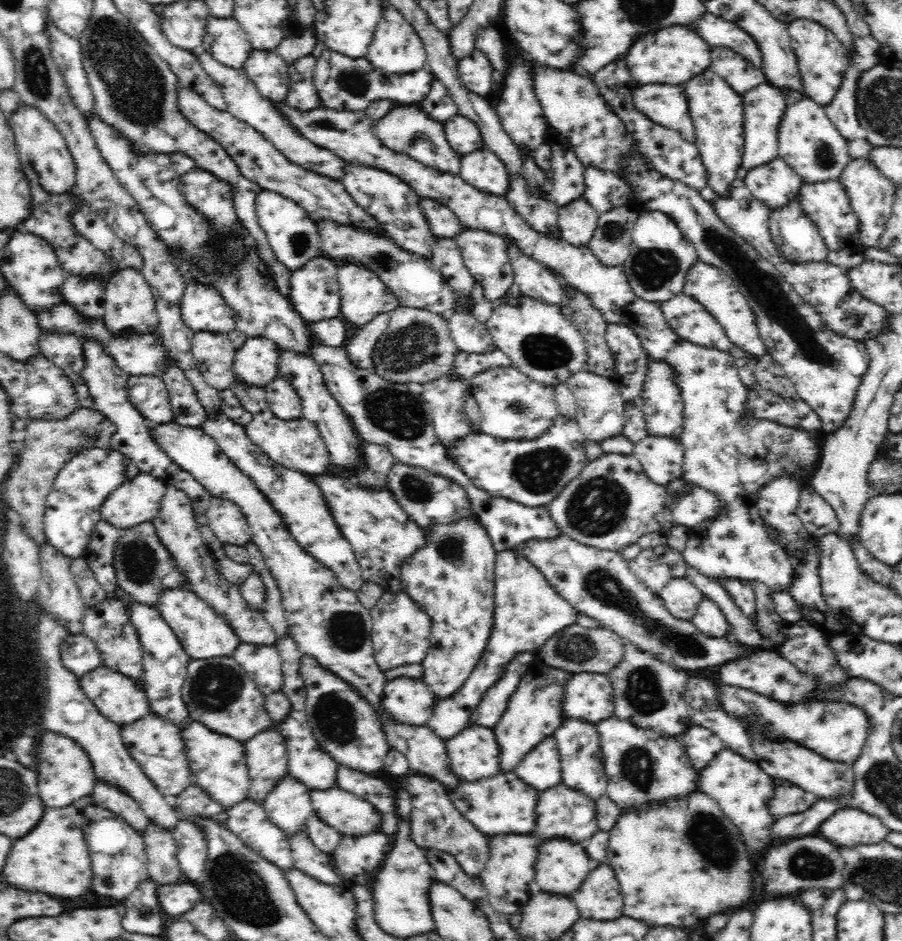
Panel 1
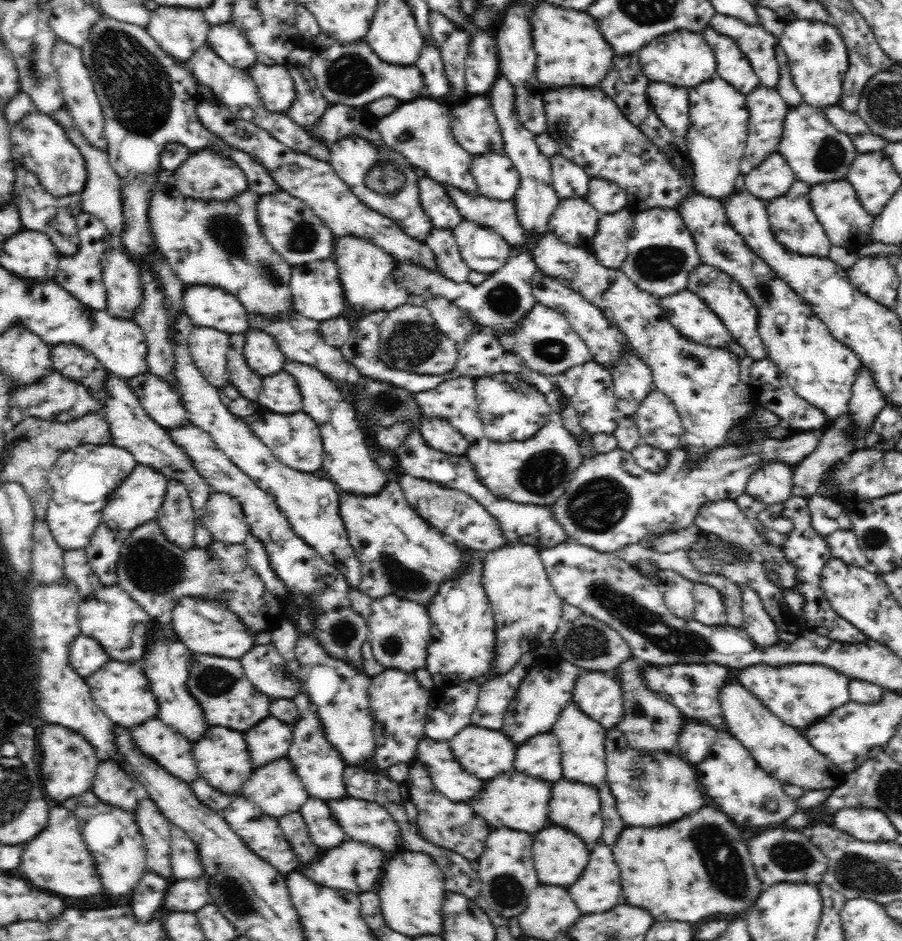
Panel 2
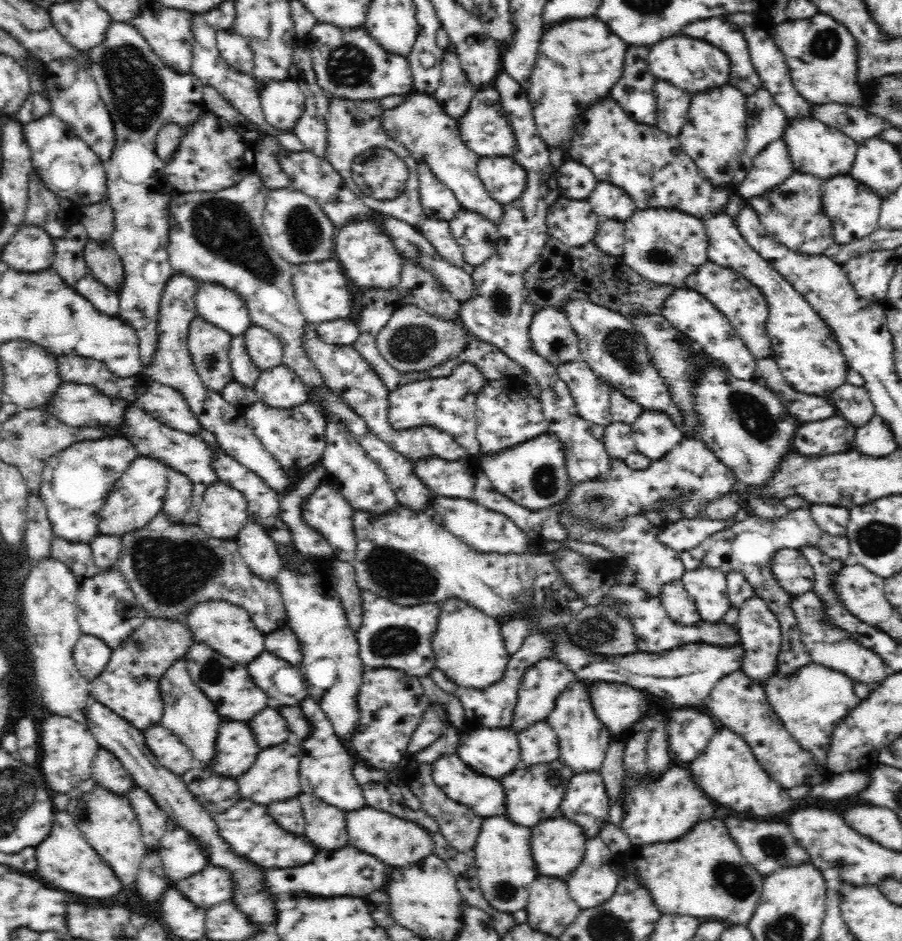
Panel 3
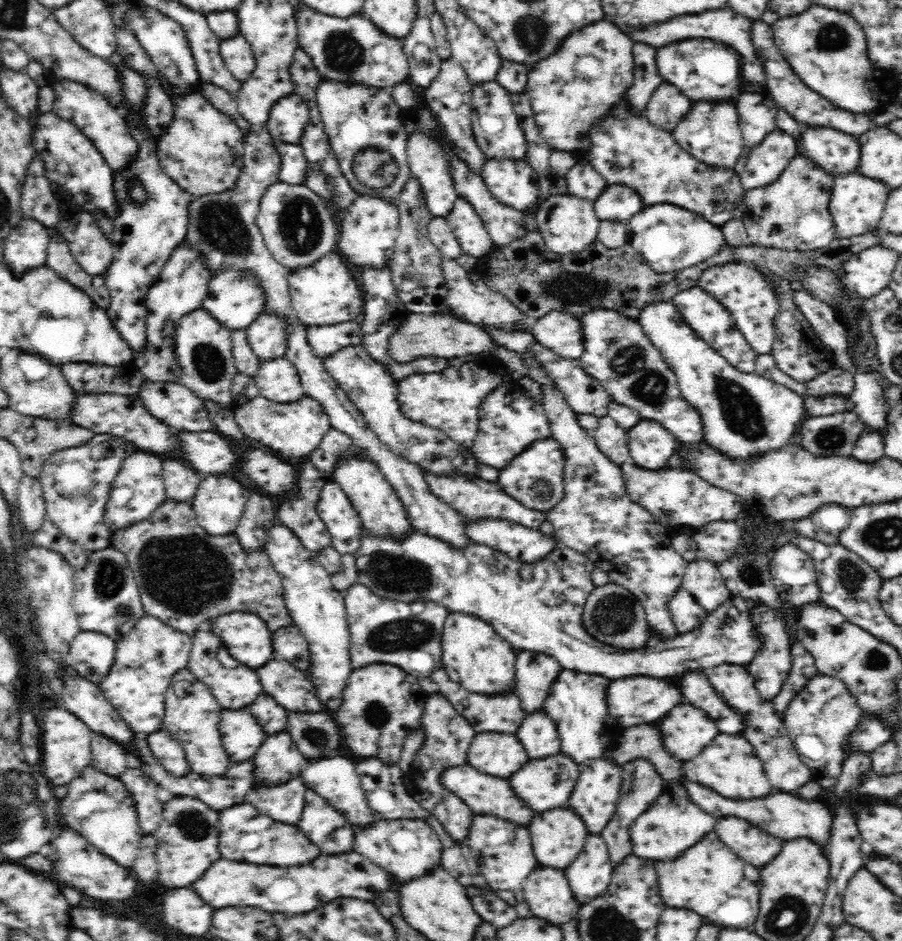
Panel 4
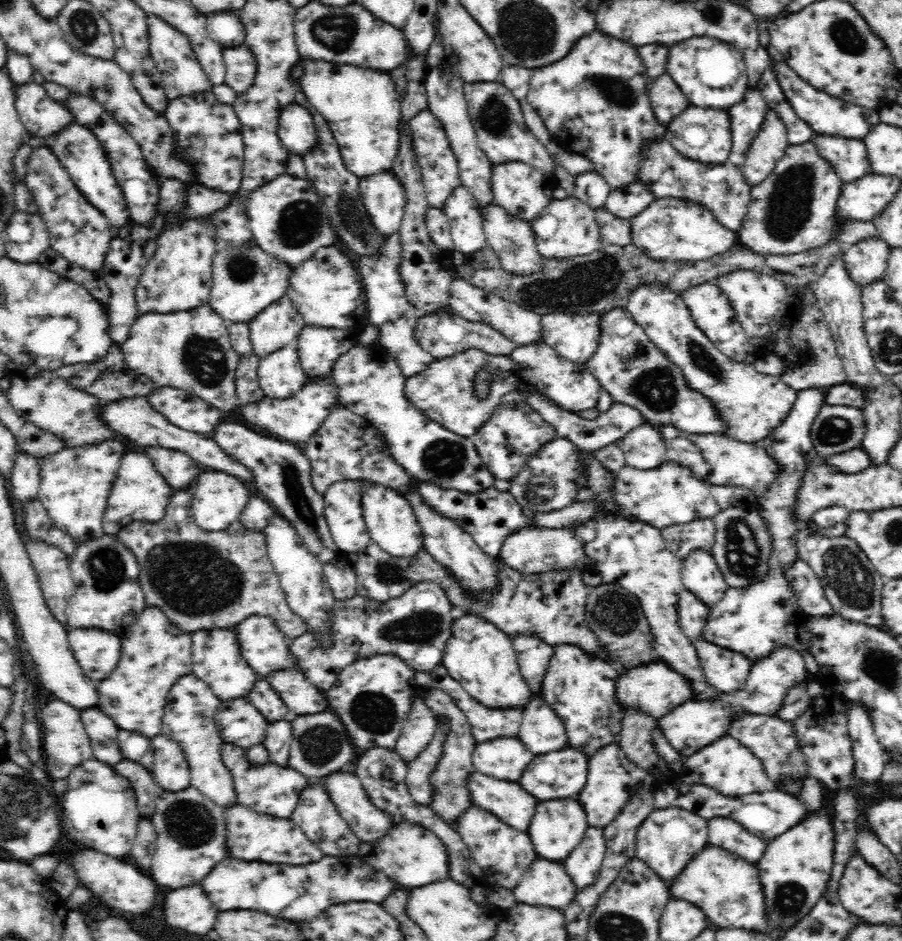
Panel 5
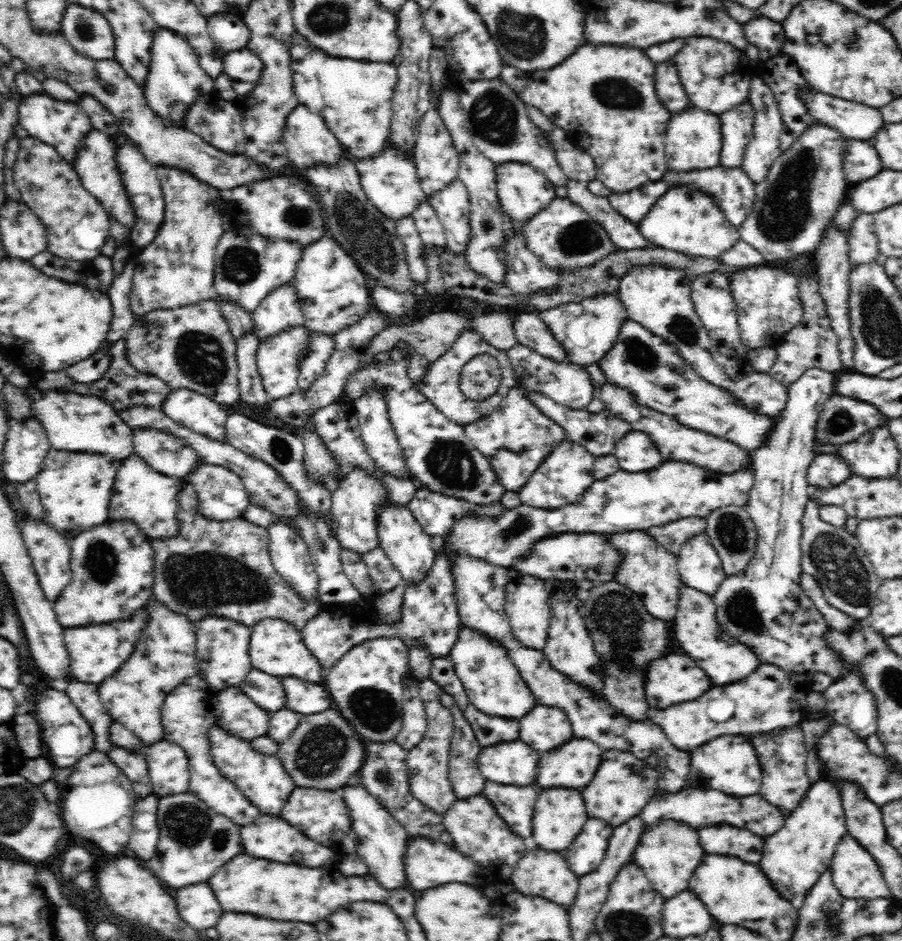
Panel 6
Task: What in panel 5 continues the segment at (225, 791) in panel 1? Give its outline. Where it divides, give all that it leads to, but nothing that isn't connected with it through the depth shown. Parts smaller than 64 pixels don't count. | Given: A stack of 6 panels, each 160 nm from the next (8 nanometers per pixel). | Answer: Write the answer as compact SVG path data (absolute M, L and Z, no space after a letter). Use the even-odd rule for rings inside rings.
M247 698L221 701L215 721L223 743L246 750L263 743L269 725Z

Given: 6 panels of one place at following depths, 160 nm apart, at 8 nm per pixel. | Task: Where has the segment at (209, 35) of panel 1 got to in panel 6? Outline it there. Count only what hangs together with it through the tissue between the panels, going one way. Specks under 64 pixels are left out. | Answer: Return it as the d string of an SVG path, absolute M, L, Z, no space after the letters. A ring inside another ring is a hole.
M248 49L227 52L223 58L223 73L230 79L237 95L249 93L258 84L262 72L262 60Z

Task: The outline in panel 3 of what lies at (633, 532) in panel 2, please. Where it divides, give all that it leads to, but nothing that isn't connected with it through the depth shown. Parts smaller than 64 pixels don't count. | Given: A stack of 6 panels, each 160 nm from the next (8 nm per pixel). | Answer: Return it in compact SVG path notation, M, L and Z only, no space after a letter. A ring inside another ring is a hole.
M836 414L826 420L801 424L794 434L791 450L808 456L824 456L829 454L844 453L846 444L855 439L855 426L850 425L844 417ZM683 438L666 456L652 461L644 470L632 470L624 459L611 458L610 468L606 470L606 474L602 474L602 478L588 478L584 482L576 482L574 486L569 486L566 497L559 503L559 510L566 513L568 517L576 519L580 525L586 525L587 528L599 532L616 528L616 525L619 525L628 515L645 516L647 512L662 514L665 511L664 507L676 509L682 515L680 519L703 518L705 506L724 495L736 492L736 483L738 480L734 472L721 462L704 441L700 438Z

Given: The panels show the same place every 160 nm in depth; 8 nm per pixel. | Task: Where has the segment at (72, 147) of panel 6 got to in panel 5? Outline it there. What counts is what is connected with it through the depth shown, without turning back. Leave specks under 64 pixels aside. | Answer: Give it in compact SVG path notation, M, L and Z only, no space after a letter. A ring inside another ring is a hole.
M34 81L14 83L14 98L21 121L38 138L52 139L62 126L73 123L63 102L50 98L44 87Z

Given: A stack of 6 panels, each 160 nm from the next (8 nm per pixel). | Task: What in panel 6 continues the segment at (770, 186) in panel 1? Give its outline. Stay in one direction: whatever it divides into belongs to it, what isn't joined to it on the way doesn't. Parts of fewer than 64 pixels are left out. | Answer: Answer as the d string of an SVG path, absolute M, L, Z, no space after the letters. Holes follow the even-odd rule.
M752 76L750 90L747 100L754 107L755 119L753 124L752 140L743 154L741 169L755 183L762 182L774 161L782 154L783 150L780 146L780 133L783 129L782 113L779 104L776 102L770 87L766 85L762 79Z

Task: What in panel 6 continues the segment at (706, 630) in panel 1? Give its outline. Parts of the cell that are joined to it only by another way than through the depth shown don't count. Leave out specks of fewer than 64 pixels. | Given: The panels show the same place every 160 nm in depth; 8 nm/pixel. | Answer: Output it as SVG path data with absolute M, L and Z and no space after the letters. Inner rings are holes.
M705 534L688 539L677 554L677 559L678 572L683 585L701 590L704 594L712 596L727 577L716 549L706 541Z

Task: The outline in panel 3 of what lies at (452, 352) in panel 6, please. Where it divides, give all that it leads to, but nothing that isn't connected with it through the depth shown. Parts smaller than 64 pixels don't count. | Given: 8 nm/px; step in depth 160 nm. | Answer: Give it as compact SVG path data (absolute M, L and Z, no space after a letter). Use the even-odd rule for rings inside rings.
M458 362L450 376L432 377L406 384L389 395L389 421L396 431L434 426L451 434L466 450L468 457L479 453L477 439L476 400L488 380L474 364Z

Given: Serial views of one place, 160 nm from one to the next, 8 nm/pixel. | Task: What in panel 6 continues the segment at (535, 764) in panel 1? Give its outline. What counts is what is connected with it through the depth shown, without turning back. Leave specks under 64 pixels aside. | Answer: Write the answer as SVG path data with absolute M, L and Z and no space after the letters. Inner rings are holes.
M537 703L519 720L519 741L534 750L554 750L575 738L568 715L557 706Z

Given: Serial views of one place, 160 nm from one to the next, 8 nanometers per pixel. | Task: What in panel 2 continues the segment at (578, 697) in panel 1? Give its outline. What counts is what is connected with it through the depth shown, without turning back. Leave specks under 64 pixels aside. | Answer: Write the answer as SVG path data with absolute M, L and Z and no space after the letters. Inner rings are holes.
M581 672L572 690L571 702L606 730L614 729L622 720L622 687L611 673Z

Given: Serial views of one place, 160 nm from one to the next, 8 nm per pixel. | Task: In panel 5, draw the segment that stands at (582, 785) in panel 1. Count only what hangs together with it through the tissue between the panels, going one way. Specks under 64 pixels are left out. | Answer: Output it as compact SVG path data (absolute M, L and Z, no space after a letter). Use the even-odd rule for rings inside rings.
M554 647L540 696L563 722L568 747L580 750L588 758L604 746L619 740L623 717L623 711L616 702L616 681L619 675L619 669L611 662L588 655L578 647Z

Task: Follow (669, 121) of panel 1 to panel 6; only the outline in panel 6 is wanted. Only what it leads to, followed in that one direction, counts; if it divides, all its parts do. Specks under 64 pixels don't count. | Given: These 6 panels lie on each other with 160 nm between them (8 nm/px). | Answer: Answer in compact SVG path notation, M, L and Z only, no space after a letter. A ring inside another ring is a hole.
M664 62L656 66L656 94L658 101L662 103L672 114L682 112L690 106L690 100L678 80L676 66L672 62Z

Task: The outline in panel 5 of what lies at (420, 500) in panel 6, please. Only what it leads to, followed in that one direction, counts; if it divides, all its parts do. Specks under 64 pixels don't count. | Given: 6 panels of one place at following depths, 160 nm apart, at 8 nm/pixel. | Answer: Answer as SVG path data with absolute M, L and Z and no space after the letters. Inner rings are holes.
M420 482L419 491L434 510L442 516L457 521L476 544L493 558L498 556L506 536L514 533L516 529L531 526L531 518L524 514L524 508L509 490L502 491L492 486L480 492L470 493L453 488L442 488L432 482Z

